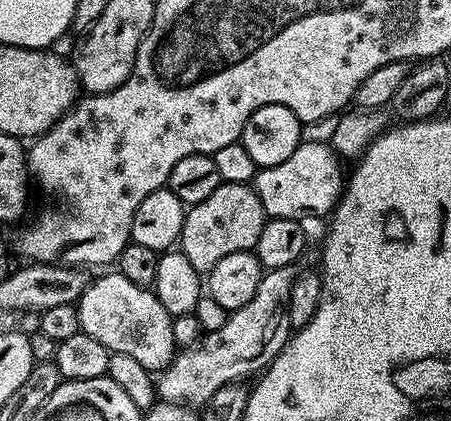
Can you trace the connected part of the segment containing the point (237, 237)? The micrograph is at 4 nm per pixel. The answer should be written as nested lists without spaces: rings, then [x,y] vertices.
[[[220,183],[207,201],[194,203],[186,210],[179,250],[197,271],[207,273],[231,253],[253,251],[259,241],[259,233],[263,233],[266,218],[263,205],[250,184]]]

